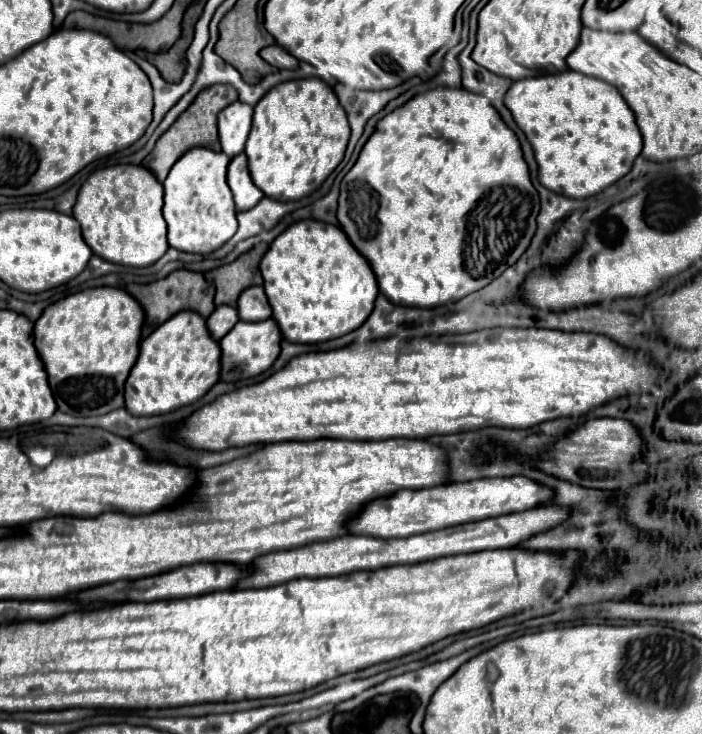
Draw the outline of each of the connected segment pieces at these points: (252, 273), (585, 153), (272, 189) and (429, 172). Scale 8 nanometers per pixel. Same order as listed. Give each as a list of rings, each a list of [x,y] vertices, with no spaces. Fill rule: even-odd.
[[[256,244],[246,254],[238,256],[234,262],[220,266],[216,270],[216,306],[220,304],[232,304],[236,306],[236,300],[242,290],[246,290],[252,284],[262,284],[262,276],[258,270],[258,264],[268,250],[268,244]]]
[[[574,70],[516,80],[504,104],[534,148],[540,182],[568,198],[588,198],[620,180],[642,152],[642,136],[620,92]]]
[[[302,78],[274,86],[254,106],[252,130],[244,152],[254,184],[268,198],[286,202],[300,200],[322,186],[342,162],[348,138],[346,112],[334,90],[320,78]]]
[[[438,86],[432,90],[418,92],[412,96],[406,104],[384,116],[378,124],[368,142],[364,144],[356,164],[352,170],[344,176],[340,186],[340,202],[338,202],[338,222],[350,242],[356,246],[356,250],[370,262],[380,292],[398,306],[418,306],[418,308],[432,308],[440,306],[444,302],[452,302],[454,298],[460,300],[470,292],[476,292],[484,288],[488,282],[498,278],[506,268],[510,268],[530,246],[530,240],[536,232],[536,216],[540,212],[540,198],[536,188],[530,180],[528,164],[522,156],[520,142],[516,134],[506,126],[506,122],[500,118],[496,108],[480,94],[468,92],[464,88],[452,88],[452,86]]]

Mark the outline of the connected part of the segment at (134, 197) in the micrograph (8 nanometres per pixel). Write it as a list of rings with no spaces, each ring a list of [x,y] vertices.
[[[116,164],[88,176],[78,192],[74,218],[82,226],[84,242],[96,256],[124,266],[150,266],[168,250],[162,196],[162,184],[148,168]]]

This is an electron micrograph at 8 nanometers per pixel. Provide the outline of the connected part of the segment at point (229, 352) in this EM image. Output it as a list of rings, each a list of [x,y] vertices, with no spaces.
[[[268,318],[264,322],[238,322],[236,328],[232,328],[222,340],[222,376],[220,380],[224,382],[236,382],[236,380],[246,380],[252,378],[264,370],[268,370],[274,360],[280,354],[280,342],[282,334],[278,328],[278,322],[274,318]]]

